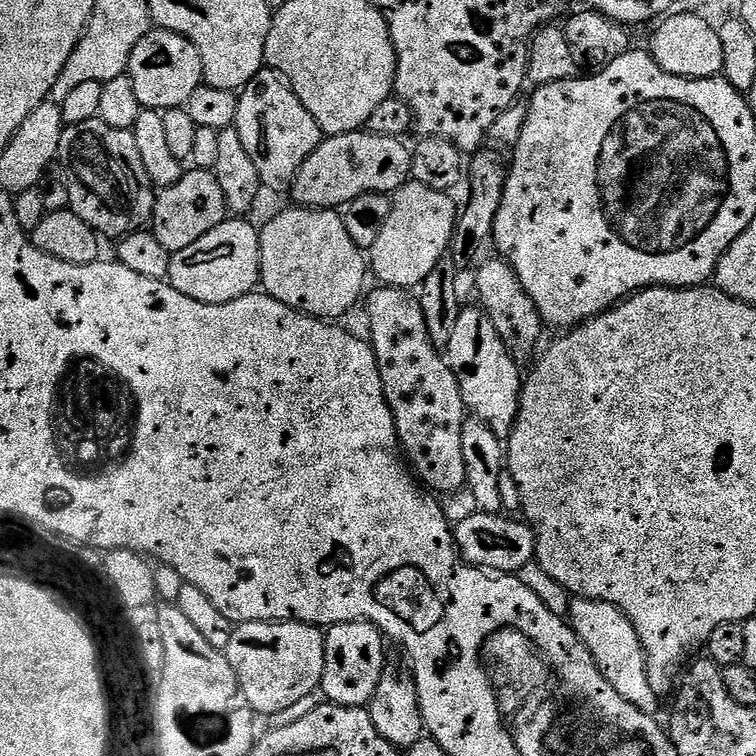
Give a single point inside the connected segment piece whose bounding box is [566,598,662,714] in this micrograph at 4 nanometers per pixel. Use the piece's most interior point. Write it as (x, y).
(614, 644)

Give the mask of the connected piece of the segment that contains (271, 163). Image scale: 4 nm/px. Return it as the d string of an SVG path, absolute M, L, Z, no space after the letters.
M262 70L240 89L234 127L238 138L242 138L242 146L246 146L246 154L254 161L261 185L272 192L287 193L291 189L302 162L318 150L322 139L310 110L298 102L292 87L271 70Z

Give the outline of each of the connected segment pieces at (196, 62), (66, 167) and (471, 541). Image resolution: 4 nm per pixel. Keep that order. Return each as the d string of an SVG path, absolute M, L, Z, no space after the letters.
M164 28L148 31L134 46L127 68L130 82L134 82L134 95L141 109L183 108L190 102L190 94L204 83L202 58L185 36L168 32Z
M99 118L67 125L60 139L58 167L63 172L66 186L69 187L68 208L101 237L109 236L109 241L115 242L151 225L157 189L152 187L146 174L146 166L142 166L142 157L138 154L138 146L134 146L134 134L131 130L106 126L106 122Z
M475 512L470 518L454 525L454 535L459 559L473 568L487 570L492 574L516 574L536 554L536 532L523 519L511 520L508 514Z

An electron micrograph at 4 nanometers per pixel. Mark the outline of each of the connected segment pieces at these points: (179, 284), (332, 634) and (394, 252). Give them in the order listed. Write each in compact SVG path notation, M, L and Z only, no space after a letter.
M229 218L223 220L210 234L202 234L198 242L186 246L186 250L172 253L167 283L174 290L186 294L186 298L194 298L207 304L225 304L234 302L234 298L242 298L257 291L260 284L260 234L257 225L247 224L244 218Z
M365 620L333 624L325 631L323 682L320 690L332 704L347 708L365 707L372 700L382 676L386 638L380 628Z
M415 182L405 184L391 197L390 218L386 218L386 226L382 226L382 234L378 234L378 242L374 242L370 250L370 272L380 279L377 281L381 285L389 288L419 289L430 270L437 265L438 258L449 251L458 215L458 204L456 208L450 197L448 192L439 192L430 186L422 186Z

